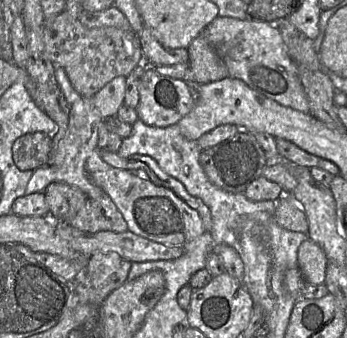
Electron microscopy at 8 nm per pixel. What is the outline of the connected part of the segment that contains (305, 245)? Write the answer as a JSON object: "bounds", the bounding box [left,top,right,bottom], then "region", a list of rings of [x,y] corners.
{"bounds":[298,238,328,284],"region":[[[307,238],[298,249],[298,266],[307,284],[325,284],[328,258],[323,249]]]}

